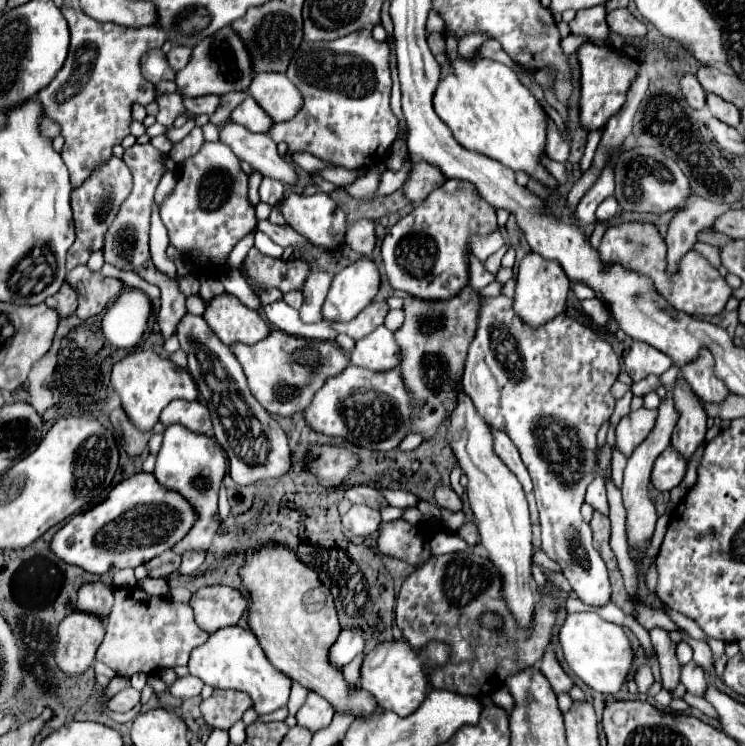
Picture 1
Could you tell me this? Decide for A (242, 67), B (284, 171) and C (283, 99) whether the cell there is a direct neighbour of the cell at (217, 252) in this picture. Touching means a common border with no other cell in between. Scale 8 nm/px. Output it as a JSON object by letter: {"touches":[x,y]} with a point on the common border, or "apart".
{"A":"apart","B":{"touches":[230,149]},"C":"apart"}

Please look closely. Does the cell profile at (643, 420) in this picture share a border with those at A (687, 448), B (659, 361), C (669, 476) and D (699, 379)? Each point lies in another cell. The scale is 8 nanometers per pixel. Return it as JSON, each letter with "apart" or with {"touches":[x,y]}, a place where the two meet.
{"A":"apart","B":"apart","C":"apart","D":"apart"}

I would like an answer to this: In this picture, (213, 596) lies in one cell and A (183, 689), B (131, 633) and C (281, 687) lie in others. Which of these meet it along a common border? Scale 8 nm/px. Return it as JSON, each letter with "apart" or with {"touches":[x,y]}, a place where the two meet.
{"A":"apart","B":{"touches":[195,620]},"C":{"touches":[223,626]}}

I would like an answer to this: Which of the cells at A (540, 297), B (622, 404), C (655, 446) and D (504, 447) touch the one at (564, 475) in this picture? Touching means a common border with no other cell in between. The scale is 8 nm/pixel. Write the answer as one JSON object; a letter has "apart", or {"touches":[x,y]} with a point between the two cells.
{"A":{"touches":[530,324]},"B":{"touches":[613,410]},"C":"apart","D":{"touches":[519,454]}}

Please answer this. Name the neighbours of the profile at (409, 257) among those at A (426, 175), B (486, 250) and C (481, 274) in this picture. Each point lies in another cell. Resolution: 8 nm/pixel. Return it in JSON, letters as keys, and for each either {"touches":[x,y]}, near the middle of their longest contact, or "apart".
{"A":{"touches":[431,192]},"B":{"touches":[480,235]},"C":{"touches":[469,269]}}

